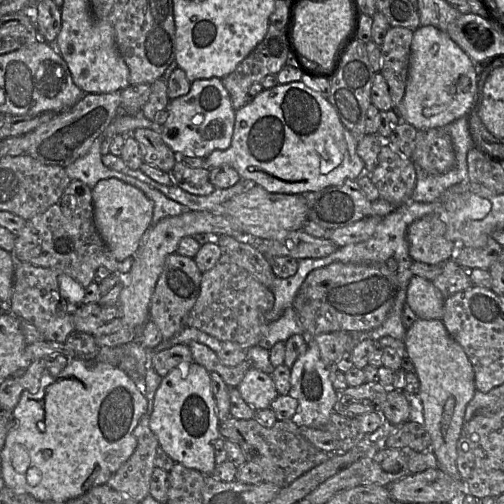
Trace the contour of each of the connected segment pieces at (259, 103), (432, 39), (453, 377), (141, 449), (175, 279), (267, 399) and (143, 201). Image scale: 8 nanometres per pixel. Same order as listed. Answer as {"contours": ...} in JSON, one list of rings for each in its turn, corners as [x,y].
{"contours":[[[[304,77],[300,81],[291,82],[288,84],[278,84],[277,86],[262,90],[258,95],[251,98],[246,105],[241,107],[235,112],[235,124],[232,136],[232,142],[226,150],[214,150],[207,157],[205,157],[208,169],[228,165],[234,168],[241,180],[249,181],[256,184],[271,193],[284,193],[284,194],[304,194],[308,192],[317,192],[329,186],[336,186],[343,184],[346,180],[357,180],[361,175],[368,175],[371,173],[364,172],[364,163],[358,156],[356,148],[358,142],[349,132],[349,130],[342,124],[335,109],[330,104],[328,99],[325,99],[319,91],[308,85],[309,79]]],[[[420,26],[414,31],[411,44],[405,94],[395,110],[400,121],[411,124],[417,130],[427,130],[443,128],[462,117],[467,117],[476,105],[479,72],[479,66],[446,32],[434,26]]],[[[418,318],[407,329],[403,342],[419,378],[423,426],[430,435],[438,468],[459,481],[457,442],[465,423],[466,407],[476,391],[473,367],[462,346],[447,332],[441,320]]],[[[150,414],[141,417],[134,435],[137,447],[130,458],[110,477],[107,485],[128,495],[138,503],[149,495],[149,484],[155,465],[159,442],[149,426]]],[[[176,253],[166,257],[151,297],[149,309],[149,319],[159,328],[162,341],[171,339],[186,327],[184,318],[198,299],[201,279],[202,272],[192,258]]],[[[251,367],[238,385],[243,400],[255,411],[270,407],[279,395],[270,374]]],[[[116,178],[102,179],[92,188],[95,226],[115,259],[120,262],[136,254],[141,239],[151,226],[154,204],[141,190]]]]}

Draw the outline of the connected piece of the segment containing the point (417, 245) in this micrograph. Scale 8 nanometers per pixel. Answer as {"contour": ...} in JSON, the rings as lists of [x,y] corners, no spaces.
{"contour":[[[428,215],[411,223],[406,232],[411,259],[429,265],[448,261],[455,243],[447,239],[445,233],[446,225],[437,215]]]}

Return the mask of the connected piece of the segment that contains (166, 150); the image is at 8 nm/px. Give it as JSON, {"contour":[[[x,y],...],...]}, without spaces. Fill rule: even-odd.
{"contour":[[[138,128],[131,134],[139,143],[143,161],[162,171],[170,172],[179,154],[165,144],[160,132],[148,128]]]}

